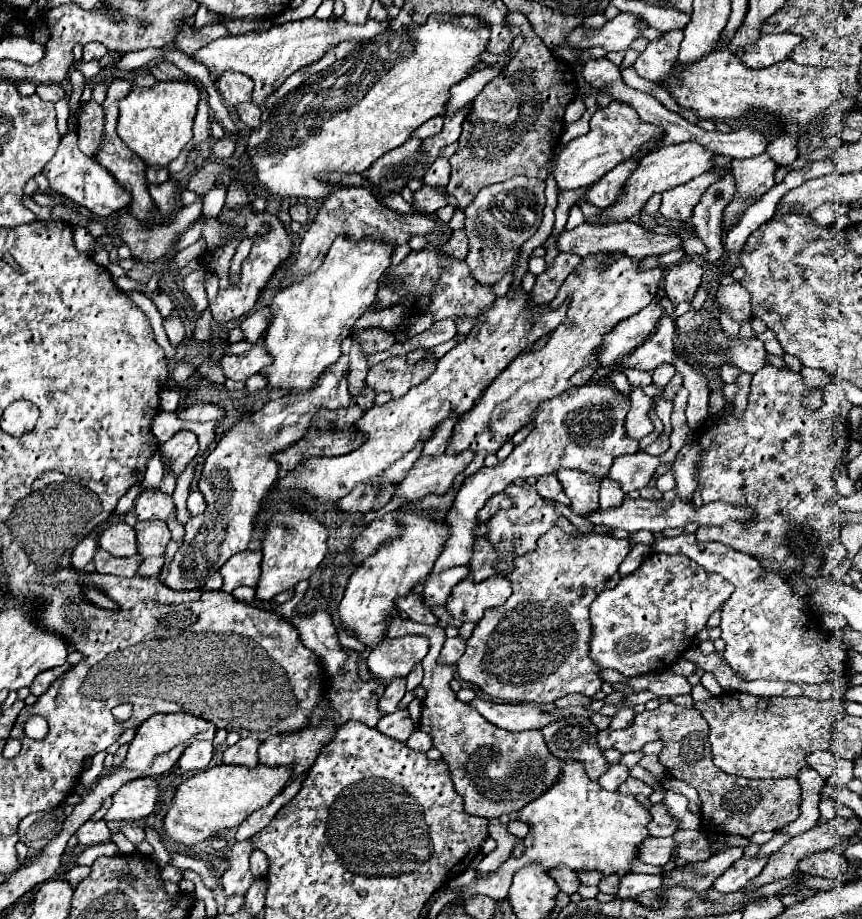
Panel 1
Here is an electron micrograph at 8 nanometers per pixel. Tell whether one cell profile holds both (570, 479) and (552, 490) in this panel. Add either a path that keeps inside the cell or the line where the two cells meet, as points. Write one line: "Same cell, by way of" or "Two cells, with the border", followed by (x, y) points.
Two cells, with the border (556, 473), (559, 482), (561, 482), (562, 489), (565, 491), (565, 494), (567, 494), (567, 496), (570, 498), (571, 504)

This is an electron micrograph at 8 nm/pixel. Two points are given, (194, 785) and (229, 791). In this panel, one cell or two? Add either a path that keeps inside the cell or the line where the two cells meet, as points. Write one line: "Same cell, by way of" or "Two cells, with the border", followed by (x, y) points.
Same cell, by way of (212, 784)

